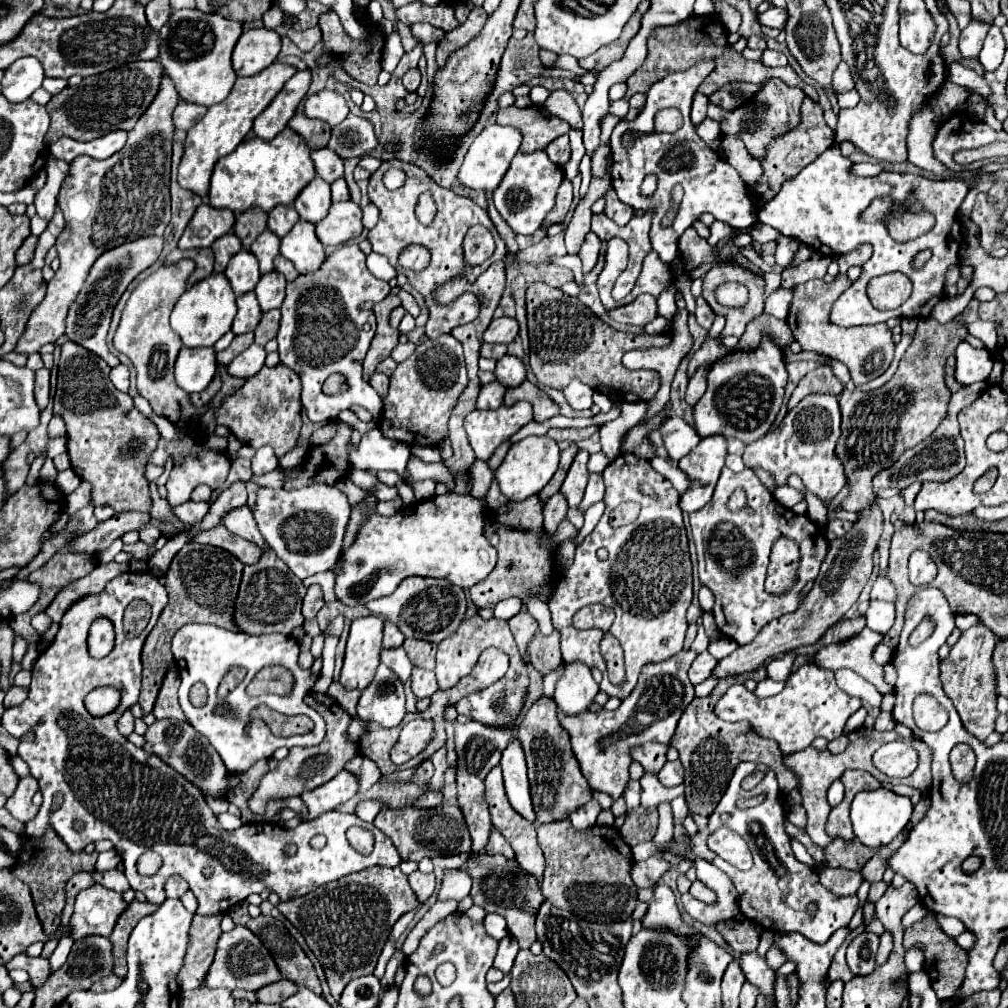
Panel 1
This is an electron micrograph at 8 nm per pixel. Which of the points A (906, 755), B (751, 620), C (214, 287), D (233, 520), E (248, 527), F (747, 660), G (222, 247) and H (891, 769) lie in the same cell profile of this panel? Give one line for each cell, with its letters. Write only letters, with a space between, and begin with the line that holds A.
A H
B
C
D E
F
G

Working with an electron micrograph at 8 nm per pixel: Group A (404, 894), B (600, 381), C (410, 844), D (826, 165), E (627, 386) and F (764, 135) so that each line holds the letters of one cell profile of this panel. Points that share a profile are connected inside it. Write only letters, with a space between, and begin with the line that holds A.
A
B E
C
D
F

